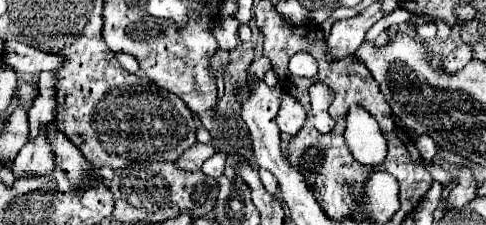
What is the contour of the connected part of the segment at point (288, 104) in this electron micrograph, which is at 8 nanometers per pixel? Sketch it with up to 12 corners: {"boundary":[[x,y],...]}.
{"boundary":[[282,92],[276,124],[294,136],[306,110],[294,96]]}

